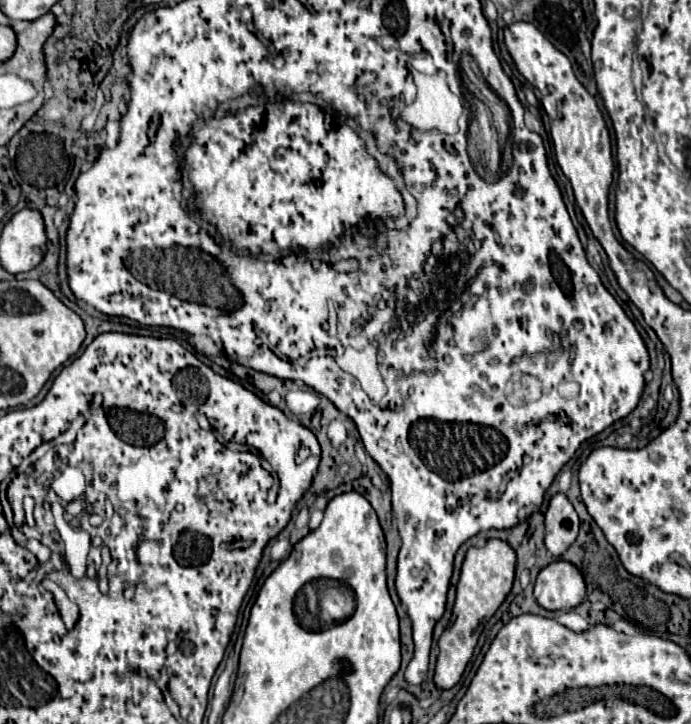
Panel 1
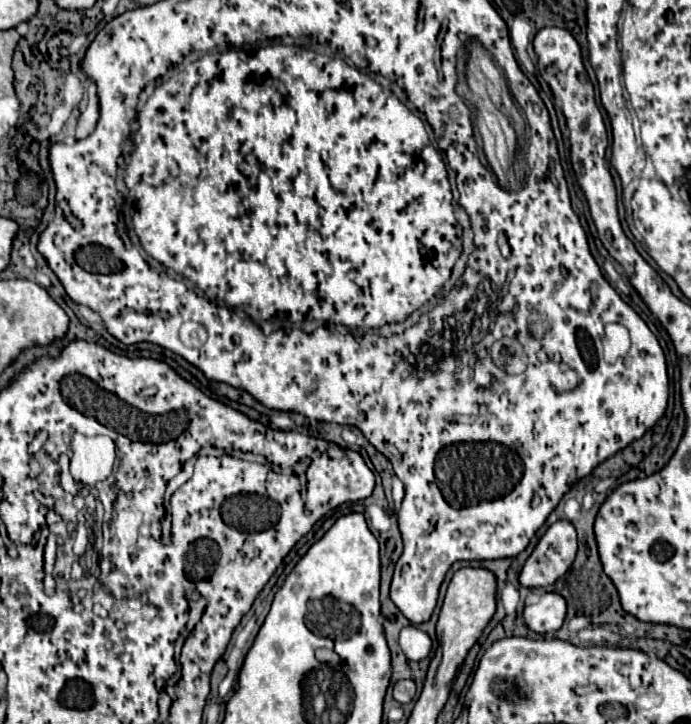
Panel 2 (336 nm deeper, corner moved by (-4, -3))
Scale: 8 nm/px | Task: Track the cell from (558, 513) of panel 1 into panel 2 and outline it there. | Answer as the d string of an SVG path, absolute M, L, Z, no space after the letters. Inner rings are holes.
M571 521L553 523L525 561L519 581L523 587L553 585L575 561L577 533Z

